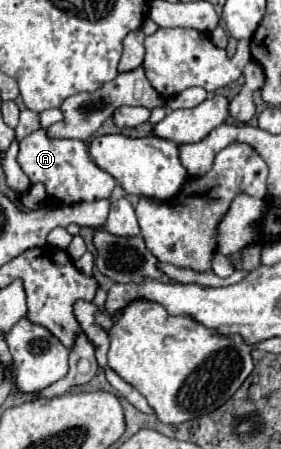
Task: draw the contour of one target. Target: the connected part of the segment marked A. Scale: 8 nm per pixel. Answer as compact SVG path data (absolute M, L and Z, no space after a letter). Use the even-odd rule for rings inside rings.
M45 128L31 132L19 142L17 162L31 180L31 184L45 186L47 198L67 198L67 204L85 202L85 198L89 198L89 202L107 200L111 198L117 184L111 174L103 172L97 164L93 164L93 160L87 154L85 142L69 138L49 138Z

